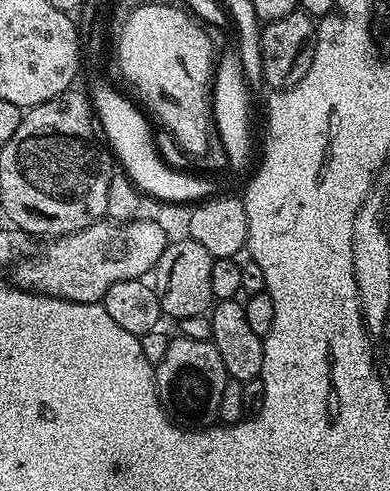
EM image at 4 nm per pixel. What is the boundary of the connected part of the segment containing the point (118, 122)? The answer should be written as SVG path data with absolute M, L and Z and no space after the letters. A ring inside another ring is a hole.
M99 83L95 88L90 88L89 98L91 106L95 108L97 123L106 146L117 160L118 166L119 163L123 166L120 167L122 174L126 175L144 196L152 195L155 199L172 199L175 203L183 203L186 199L202 201L212 194L209 180L186 175L183 171L174 171L159 156L155 139L151 136L151 127L147 124L148 116L142 110L139 112L121 92L114 91L107 83Z

